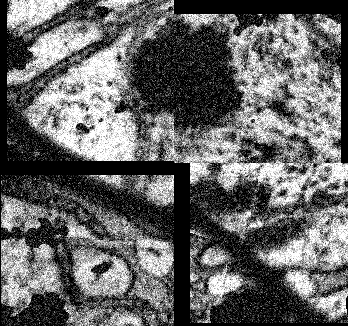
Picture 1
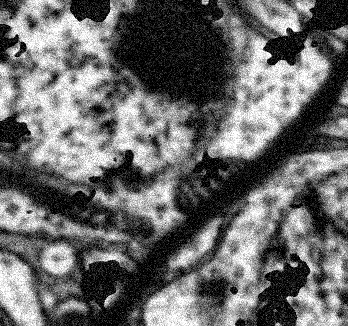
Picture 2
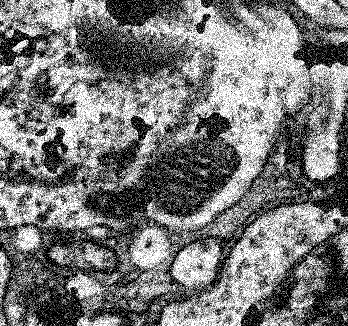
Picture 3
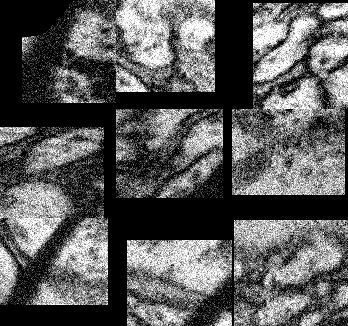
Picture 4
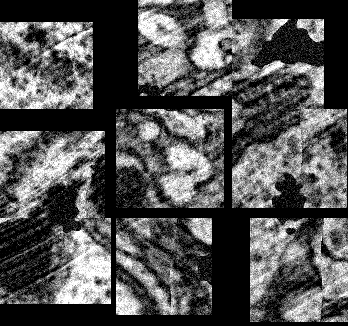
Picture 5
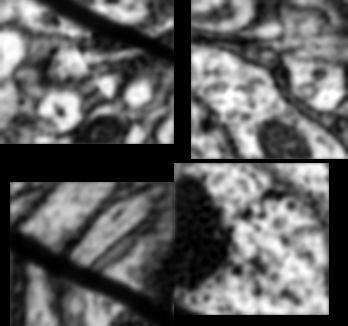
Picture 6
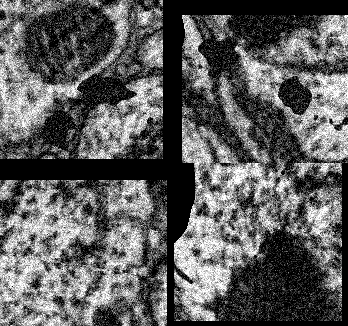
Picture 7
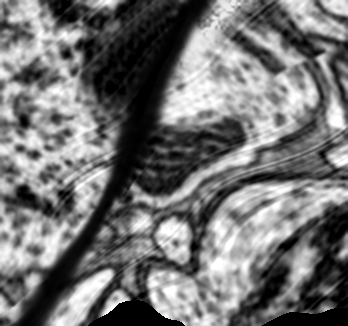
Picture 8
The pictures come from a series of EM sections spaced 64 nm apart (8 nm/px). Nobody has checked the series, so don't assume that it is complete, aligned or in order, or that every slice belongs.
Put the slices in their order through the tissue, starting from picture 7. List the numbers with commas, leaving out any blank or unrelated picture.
7, 8, 3, 1, 2, 6, 5, 4

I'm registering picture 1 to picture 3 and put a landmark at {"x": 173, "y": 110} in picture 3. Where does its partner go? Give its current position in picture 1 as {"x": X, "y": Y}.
{"x": 146, "y": 148}

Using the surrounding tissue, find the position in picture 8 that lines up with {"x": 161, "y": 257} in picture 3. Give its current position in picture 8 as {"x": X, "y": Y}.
{"x": 145, "y": 226}

